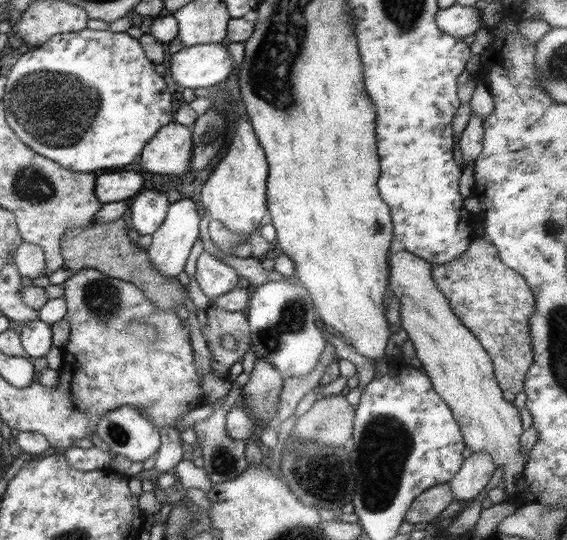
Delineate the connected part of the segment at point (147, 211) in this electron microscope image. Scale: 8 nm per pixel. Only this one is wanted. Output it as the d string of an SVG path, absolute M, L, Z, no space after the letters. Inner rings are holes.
M142 190L129 202L130 222L141 236L152 234L167 217L168 195L158 190Z

